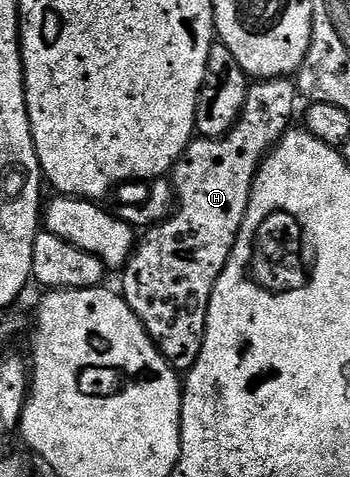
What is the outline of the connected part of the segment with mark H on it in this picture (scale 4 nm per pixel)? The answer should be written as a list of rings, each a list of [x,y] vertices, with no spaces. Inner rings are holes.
[[[291,77],[259,79],[247,90],[245,107],[234,127],[223,137],[199,137],[192,140],[179,156],[169,180],[175,186],[177,208],[166,221],[152,225],[142,234],[135,252],[121,270],[123,289],[121,295],[129,303],[133,315],[141,319],[149,339],[161,355],[176,369],[186,371],[197,363],[207,330],[207,308],[213,287],[229,263],[229,255],[237,243],[241,223],[247,214],[251,198],[251,184],[259,174],[264,157],[279,144],[283,134],[292,128],[291,116],[295,113],[295,100],[301,94]]]

